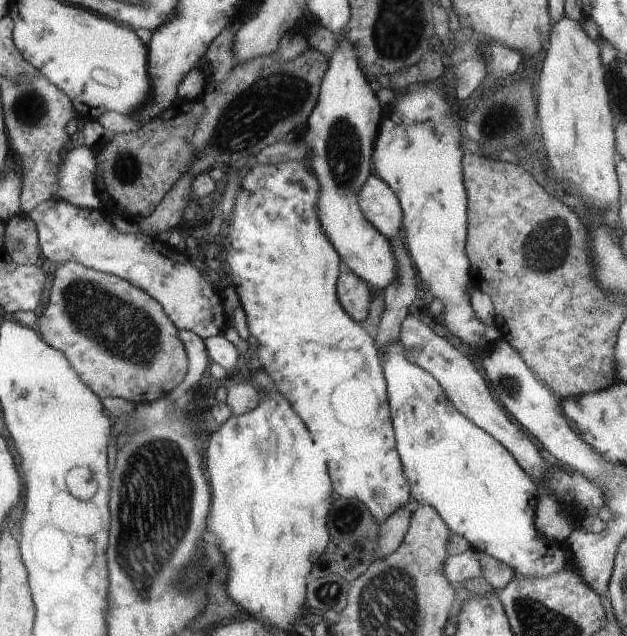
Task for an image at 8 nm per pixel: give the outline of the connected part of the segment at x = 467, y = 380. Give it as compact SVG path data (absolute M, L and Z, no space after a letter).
M408 314L401 322L398 341L403 346L407 360L425 370L441 386L447 399L457 408L464 418L495 438L518 463L518 466L529 478L541 480L545 470L545 460L539 456L539 450L530 442L529 436L513 422L499 401L491 394L485 380L475 366L461 352L455 350L447 340L440 338L425 325L417 316Z

